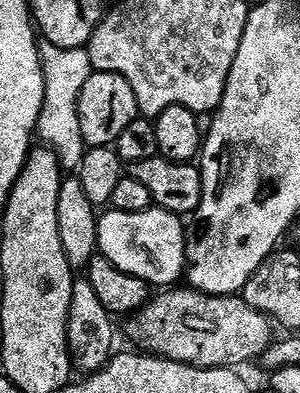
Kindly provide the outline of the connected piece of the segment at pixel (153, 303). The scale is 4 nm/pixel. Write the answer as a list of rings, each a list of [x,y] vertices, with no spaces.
[[[171,287],[151,300],[138,313],[128,316],[127,337],[136,350],[147,355],[158,355],[167,361],[176,361],[182,365],[192,365],[198,369],[235,369],[246,361],[262,358],[263,352],[271,346],[273,322],[261,311],[249,307],[242,296],[215,297],[211,293],[200,293],[190,287]]]

